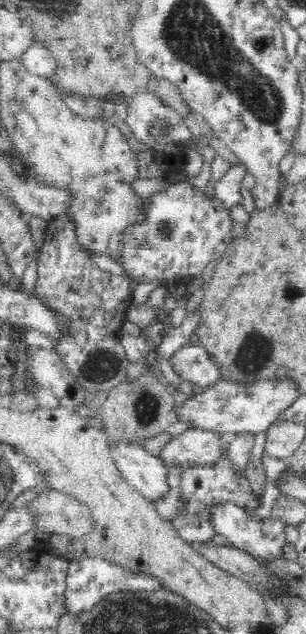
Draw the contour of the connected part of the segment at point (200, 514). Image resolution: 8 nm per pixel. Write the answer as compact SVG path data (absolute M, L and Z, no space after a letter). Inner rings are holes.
M231 436L224 438L223 451L219 451L219 459L215 463L207 463L206 467L223 467L223 469L233 469L233 471L185 471L181 475L181 503L183 509L173 517L172 524L185 540L190 543L209 544L215 539L218 533L214 528L214 519L211 518L212 511L215 506L223 506L227 503L233 503L235 506L241 507L246 511L257 509L263 502L261 495L257 495L242 468L237 468L235 463L231 462L231 455L228 455L228 443L231 441Z

